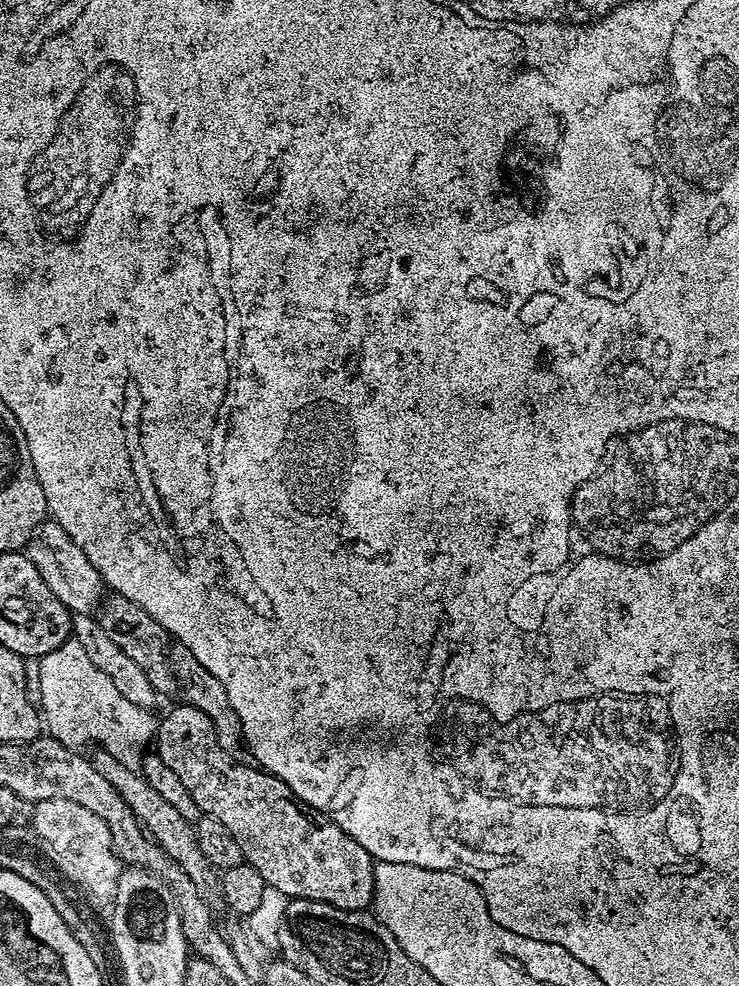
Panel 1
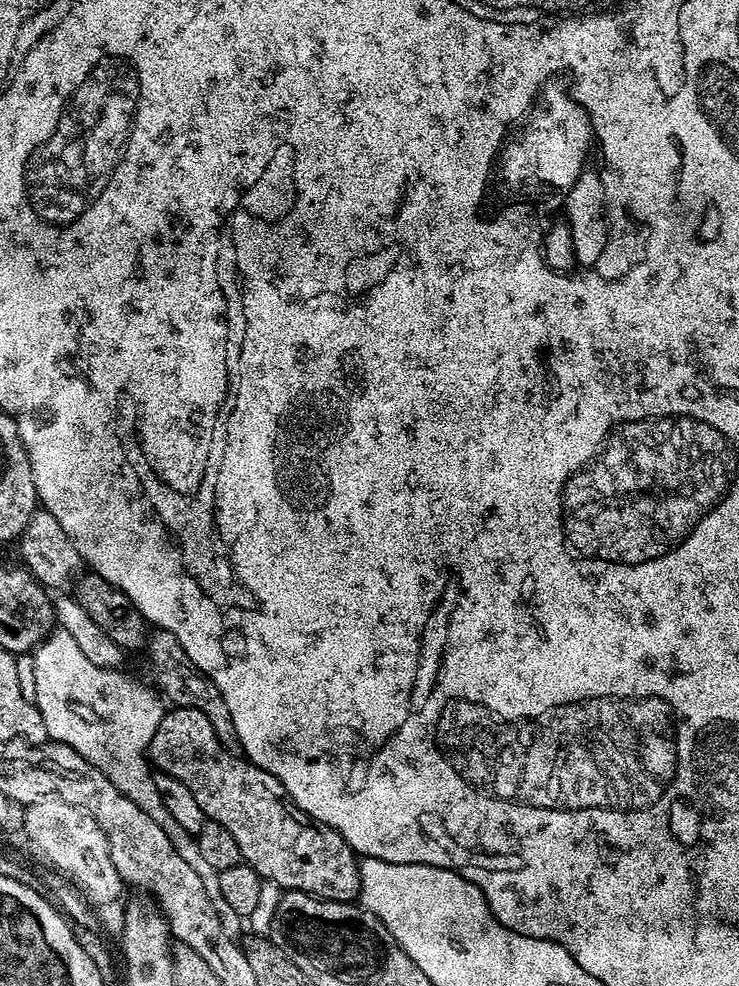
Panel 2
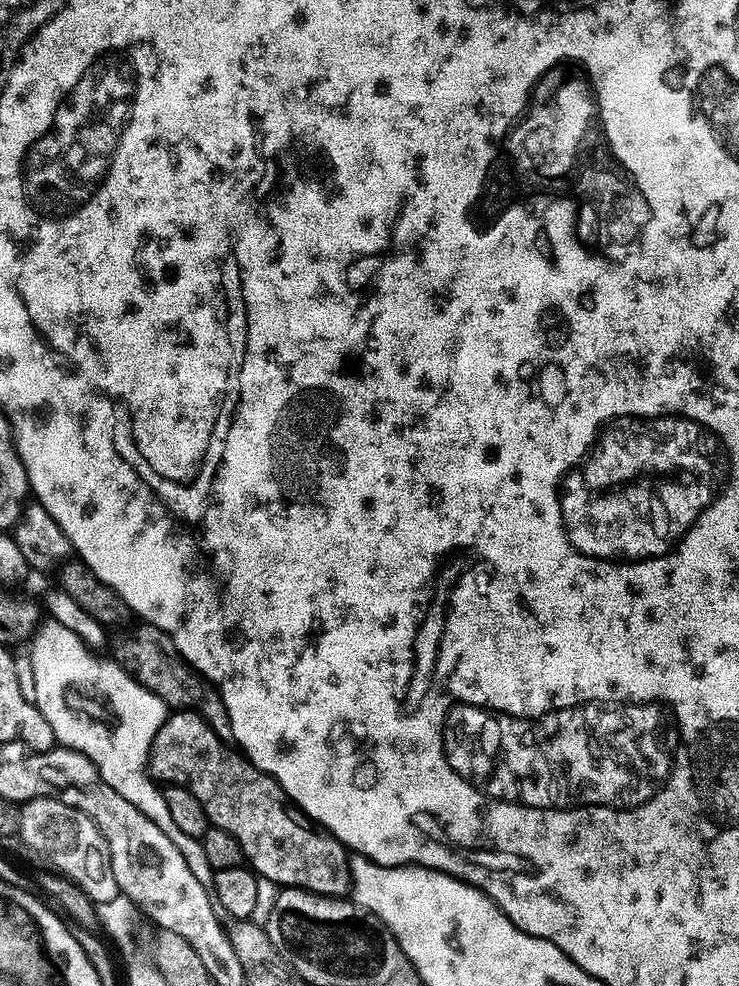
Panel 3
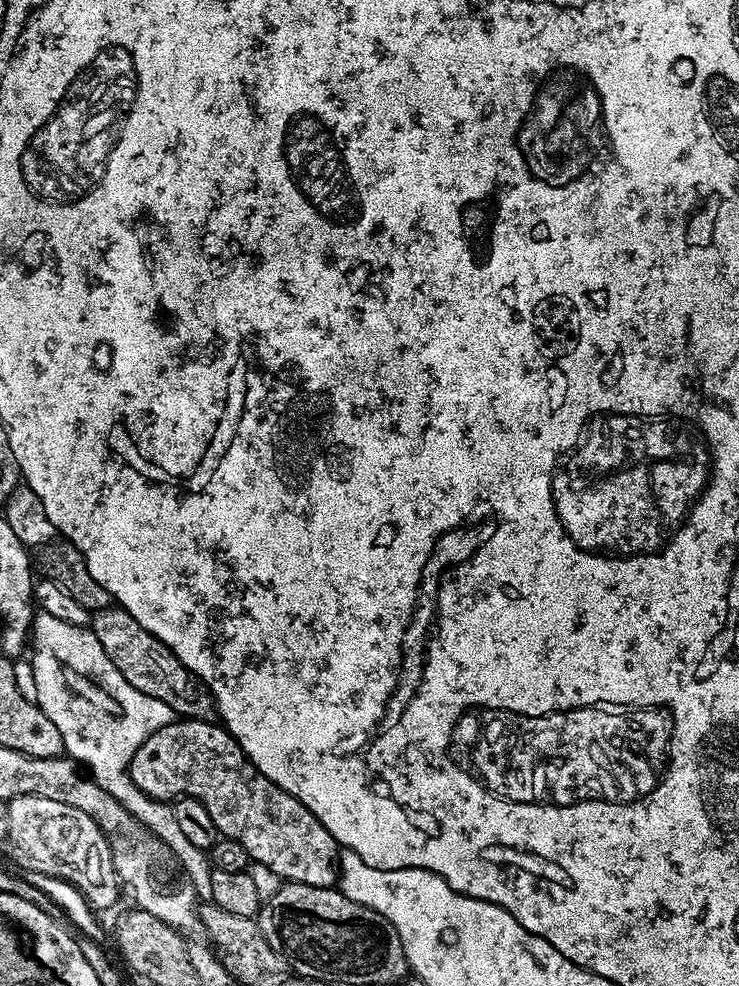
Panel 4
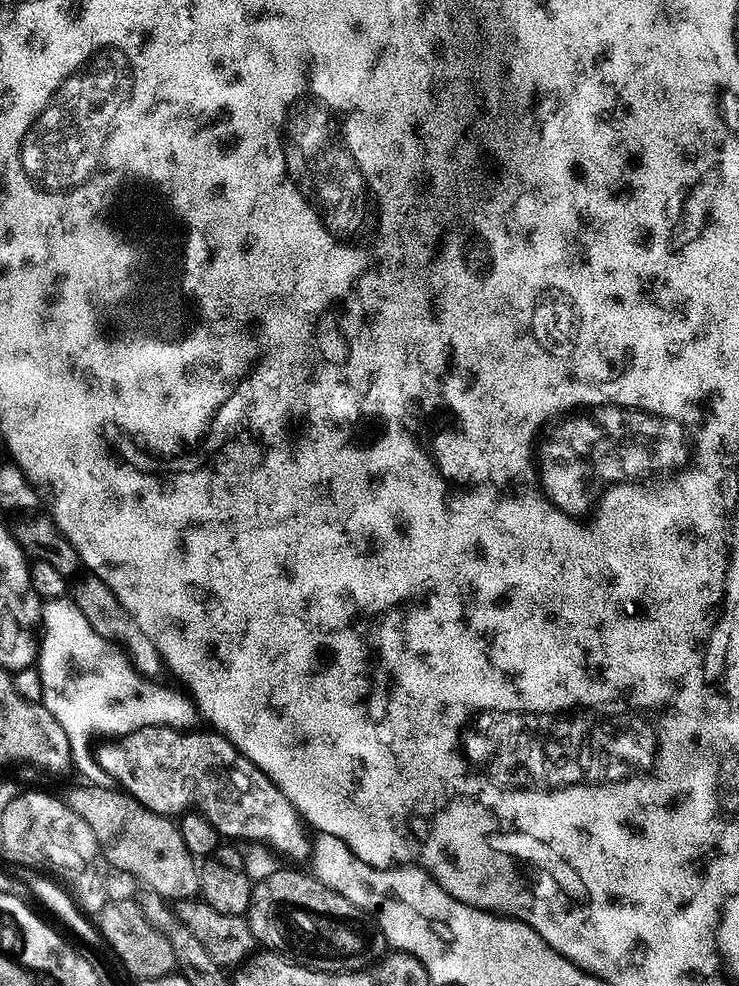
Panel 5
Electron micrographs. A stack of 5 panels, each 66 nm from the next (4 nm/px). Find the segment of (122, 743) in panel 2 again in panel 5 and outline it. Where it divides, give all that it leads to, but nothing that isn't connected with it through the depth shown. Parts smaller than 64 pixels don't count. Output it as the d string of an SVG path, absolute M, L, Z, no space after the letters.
M51 597L41 605L41 627L36 669L41 678L41 685L43 686L43 694L40 702L43 704L44 708L49 710L50 714L54 715L55 721L58 722L62 727L62 730L65 731L66 736L70 740L73 769L84 778L83 783L89 787L106 788L109 787L112 782L94 757L94 743L92 744L92 740L95 736L102 735L104 736L102 738L119 738L121 736L127 736L130 733L137 732L139 729L155 727L168 727L178 729L180 731L191 731L199 725L197 724L197 722L200 722L199 709L191 697L188 697L185 693L182 693L182 695L170 688L156 684L160 682L149 680L141 676L140 673L133 667L131 660L128 659L127 653L124 652L123 649L116 647L111 641L102 638L102 636L94 630L93 626L90 625L90 622L87 621L86 616L78 610L75 601L69 597Z

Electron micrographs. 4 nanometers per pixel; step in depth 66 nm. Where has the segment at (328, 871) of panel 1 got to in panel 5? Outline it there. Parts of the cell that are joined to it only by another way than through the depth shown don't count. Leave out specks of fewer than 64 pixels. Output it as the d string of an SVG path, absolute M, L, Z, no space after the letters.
M168 727L139 729L115 742L104 742L97 747L94 757L112 782L137 803L159 816L176 818L190 811L197 811L210 818L221 837L236 842L259 842L281 857L307 861L312 854L312 840L309 829L301 815L286 798L282 790L265 774L254 766L230 741L215 730L200 733L200 730L180 731Z

